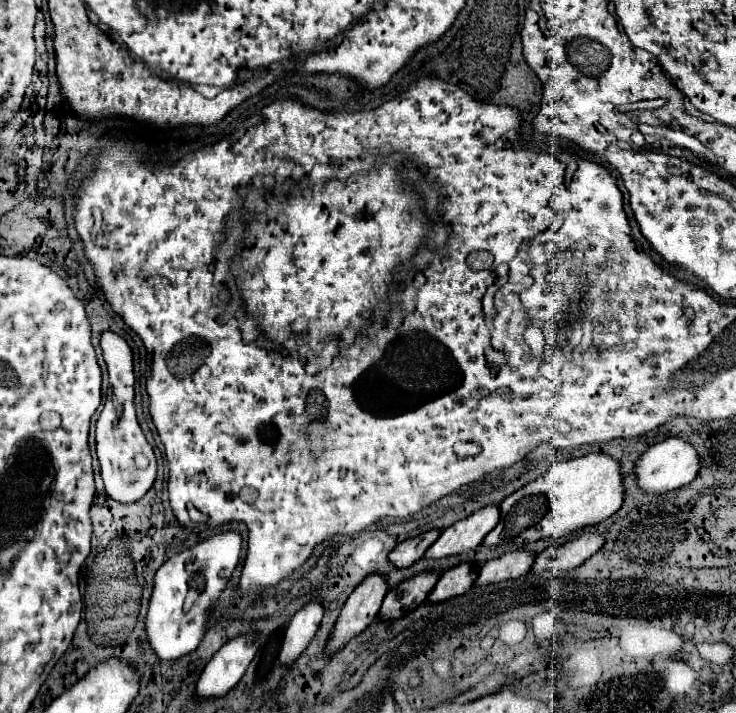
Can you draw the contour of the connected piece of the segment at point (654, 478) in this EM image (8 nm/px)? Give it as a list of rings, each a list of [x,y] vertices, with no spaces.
[[[670,436],[662,442],[656,442],[636,462],[638,486],[644,492],[666,492],[666,490],[686,486],[698,476],[698,470],[700,470],[700,454],[696,452],[696,448],[690,442],[686,442],[680,436]]]

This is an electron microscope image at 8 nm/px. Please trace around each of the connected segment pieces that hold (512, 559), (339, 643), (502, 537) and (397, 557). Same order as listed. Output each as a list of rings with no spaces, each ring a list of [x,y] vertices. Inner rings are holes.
[[[522,548],[514,550],[514,552],[506,552],[494,560],[488,560],[480,568],[476,584],[492,584],[492,582],[508,580],[508,578],[520,578],[532,568],[534,560],[536,560],[536,556]]]
[[[368,574],[348,596],[336,628],[332,632],[332,638],[326,646],[326,652],[332,654],[338,648],[342,648],[352,636],[360,634],[364,626],[368,626],[380,610],[380,604],[384,600],[384,594],[388,592],[388,582],[384,574]]]
[[[588,454],[574,460],[558,460],[552,462],[548,472],[538,476],[534,482],[528,482],[520,490],[512,492],[508,498],[500,502],[500,522],[494,530],[484,538],[486,546],[494,546],[500,542],[514,542],[516,546],[522,546],[528,540],[538,538],[562,538],[564,534],[570,534],[572,530],[594,526],[602,522],[604,518],[610,518],[614,512],[620,510],[624,502],[624,474],[620,472],[620,462],[614,460],[608,454]]]
[[[428,530],[428,532],[424,532],[424,534],[418,534],[418,536],[414,536],[414,538],[408,538],[408,540],[404,540],[404,542],[400,542],[392,552],[390,552],[390,562],[394,564],[394,566],[400,566],[400,568],[404,568],[404,566],[412,566],[418,558],[422,558],[424,556],[424,552],[428,550],[428,546],[440,536],[440,532],[442,530]]]

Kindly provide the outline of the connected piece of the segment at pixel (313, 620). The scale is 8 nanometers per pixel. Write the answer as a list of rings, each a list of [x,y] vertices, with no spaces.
[[[310,600],[308,604],[304,604],[300,610],[294,612],[286,636],[284,636],[284,644],[282,644],[282,652],[280,652],[280,660],[282,664],[290,664],[298,658],[298,654],[308,646],[308,642],[312,640],[312,636],[316,634],[320,620],[324,614],[324,606],[322,600]]]

